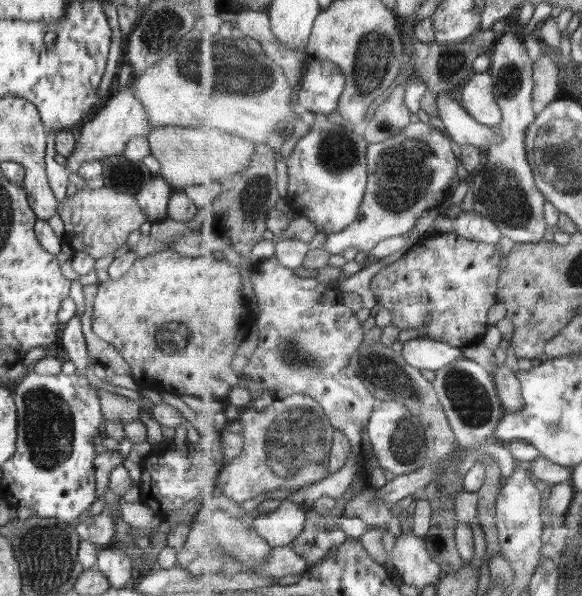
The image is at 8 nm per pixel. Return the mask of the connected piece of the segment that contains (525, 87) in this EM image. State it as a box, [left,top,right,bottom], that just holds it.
[468,33,552,243]

